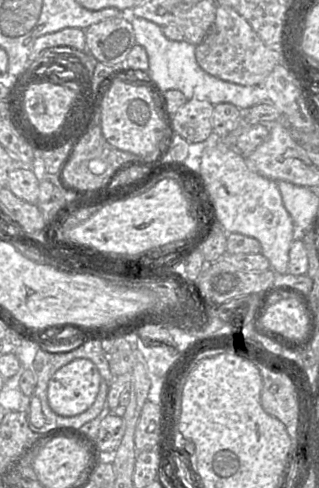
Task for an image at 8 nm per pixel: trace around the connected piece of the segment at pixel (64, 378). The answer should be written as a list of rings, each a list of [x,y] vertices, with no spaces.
[[[74,359],[50,378],[47,387],[48,404],[59,416],[77,416],[92,406],[100,384],[99,371],[92,361]]]

